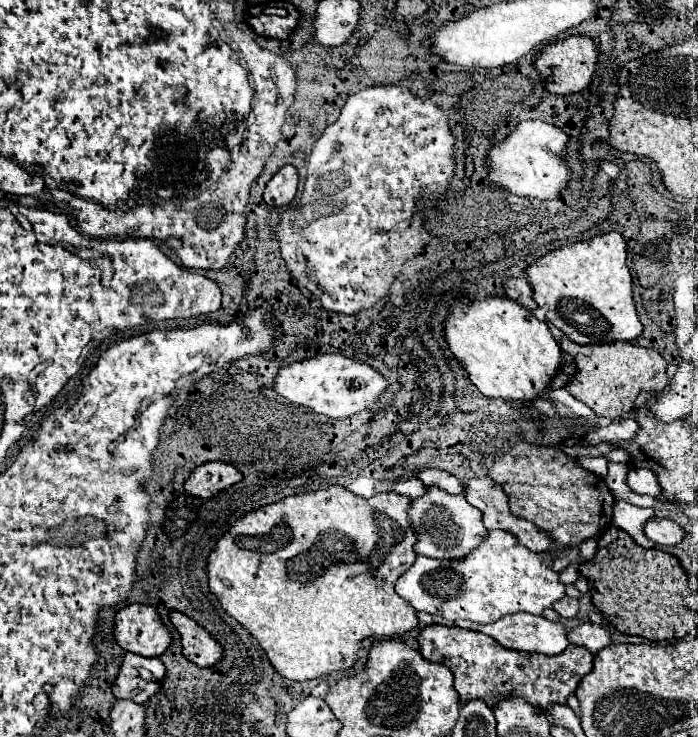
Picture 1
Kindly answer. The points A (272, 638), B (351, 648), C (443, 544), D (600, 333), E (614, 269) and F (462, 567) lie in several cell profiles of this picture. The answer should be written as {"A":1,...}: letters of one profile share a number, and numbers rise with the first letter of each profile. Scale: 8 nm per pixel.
{"A":1,"B":1,"C":2,"D":3,"E":3,"F":4}

